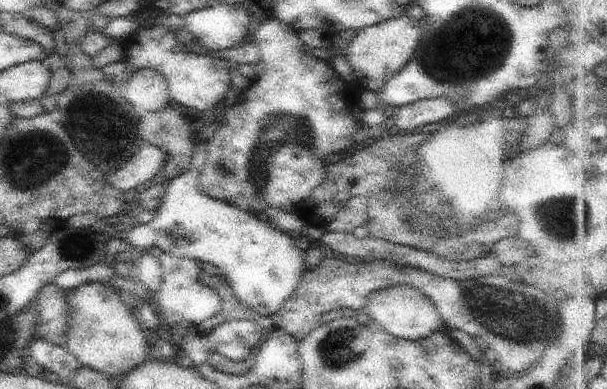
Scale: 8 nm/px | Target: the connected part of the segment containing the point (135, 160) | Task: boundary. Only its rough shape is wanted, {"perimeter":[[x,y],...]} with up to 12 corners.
{"perimeter":[[147,143],[106,182],[130,196],[161,174],[166,152]]}

